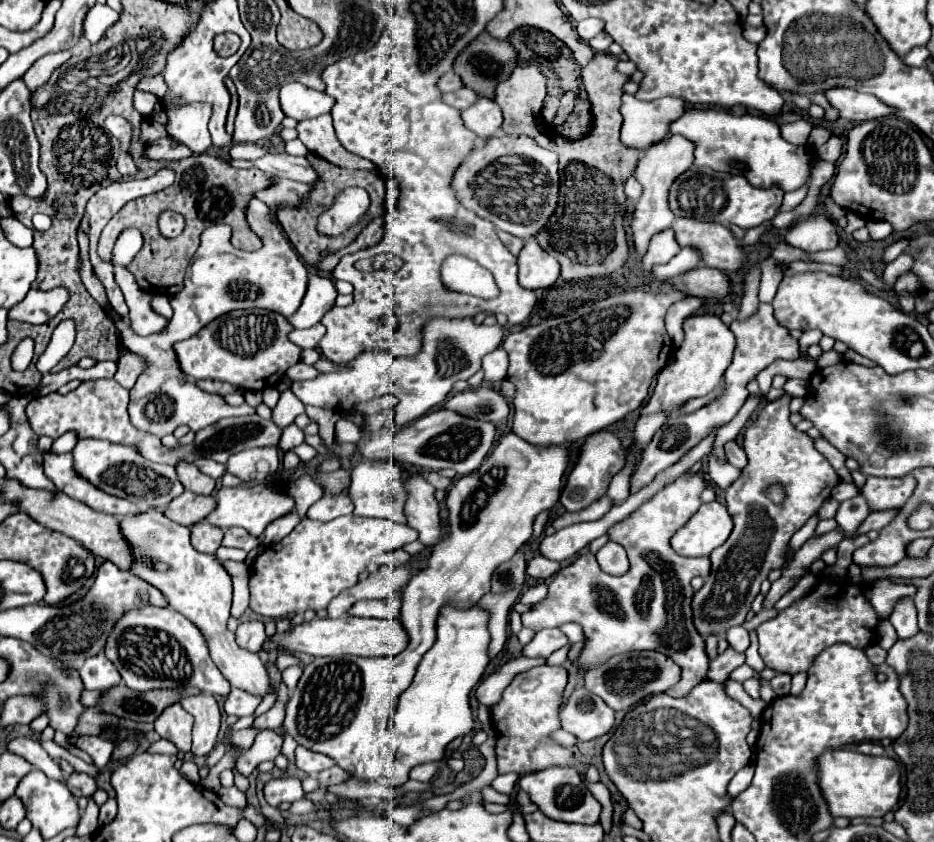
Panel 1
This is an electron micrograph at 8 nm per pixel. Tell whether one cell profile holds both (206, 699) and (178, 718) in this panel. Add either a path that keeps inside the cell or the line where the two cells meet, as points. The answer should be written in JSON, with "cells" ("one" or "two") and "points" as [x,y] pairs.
{"cells":"two","points":[[180,703],[182,705],[182,708],[184,708],[186,712],[189,712],[193,716],[194,725],[191,733],[191,751]]}

